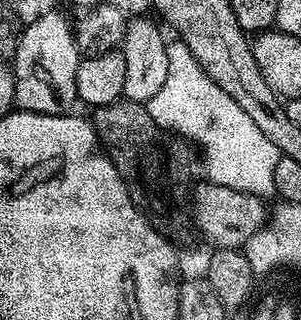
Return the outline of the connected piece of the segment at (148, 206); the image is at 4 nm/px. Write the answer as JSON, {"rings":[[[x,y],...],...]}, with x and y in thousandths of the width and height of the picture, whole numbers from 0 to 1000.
{"rings":[[[415,306],[346,334],[312,338],[309,359],[316,359],[316,372],[309,369],[316,425],[375,503],[389,541],[402,541],[449,644],[512,688],[532,713],[558,709],[561,719],[581,722],[605,697],[631,700],[641,672],[628,656],[628,600],[641,584],[635,556],[645,553],[648,534],[654,547],[654,484],[638,450],[608,425],[561,413],[545,397],[525,397],[478,325],[445,322]]]}

